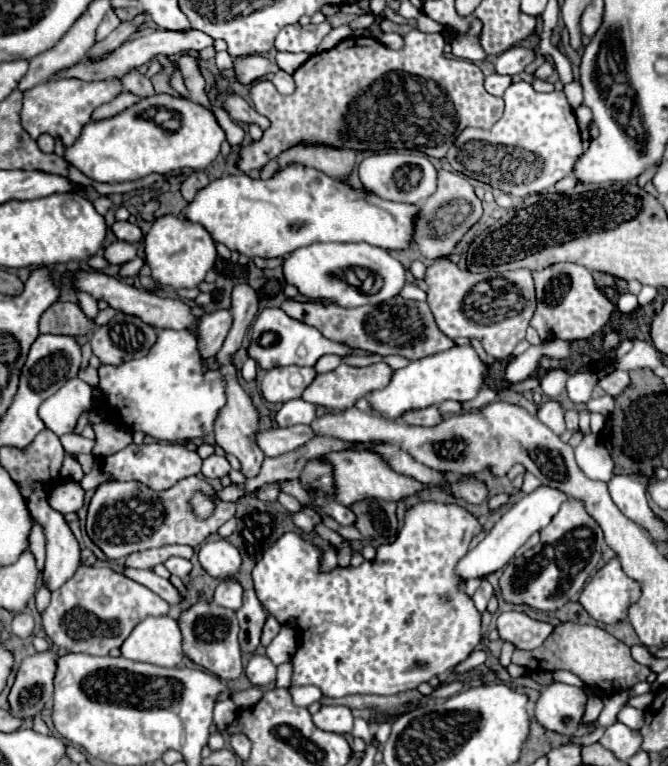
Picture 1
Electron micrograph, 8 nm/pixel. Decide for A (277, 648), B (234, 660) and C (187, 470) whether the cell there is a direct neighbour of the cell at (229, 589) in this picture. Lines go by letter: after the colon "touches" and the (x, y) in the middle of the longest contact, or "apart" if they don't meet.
A: apart
B: touches (223, 605)
C: apart

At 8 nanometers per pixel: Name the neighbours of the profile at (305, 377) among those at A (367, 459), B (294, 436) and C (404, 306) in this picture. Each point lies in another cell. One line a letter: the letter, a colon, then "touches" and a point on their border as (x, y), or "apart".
A: apart
B: apart
C: apart

